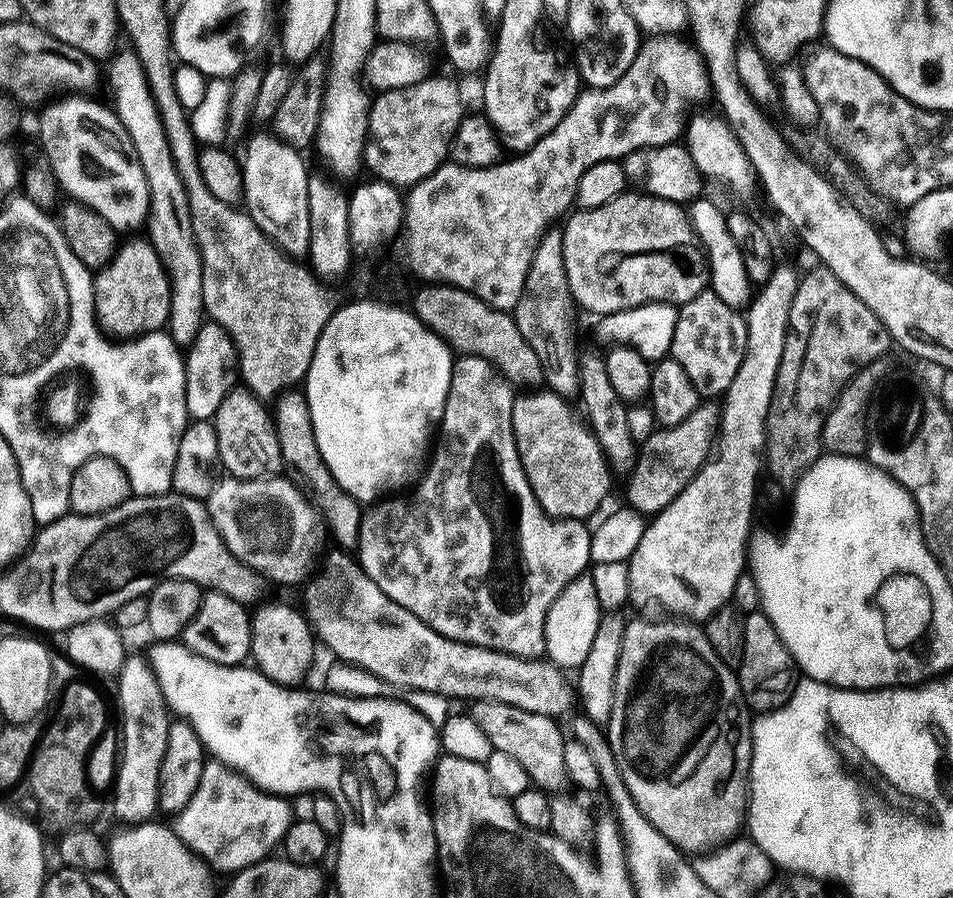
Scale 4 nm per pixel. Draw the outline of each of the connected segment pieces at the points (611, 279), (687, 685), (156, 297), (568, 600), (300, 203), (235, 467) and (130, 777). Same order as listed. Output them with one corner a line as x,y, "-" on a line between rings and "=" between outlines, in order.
625,190
618,198
606,202
606,206
573,211
567,220
568,225
563,225
562,231
566,278
570,282
572,298
581,309
596,312
597,317
643,304
679,306
709,287
706,253
692,229
689,213
681,205
636,190
=
664,618
657,624
643,624
640,620
632,620
623,625
624,637
620,643
620,656
616,660
616,681
614,682
614,698
612,699
612,711
607,713
608,720
608,744
612,747
612,760
620,771
619,783
630,790
630,798
642,810
646,822
658,830
671,844
685,854
708,854
713,850
720,849
729,840
737,839
739,828
743,829
746,824
748,810
748,797
750,795
750,777
752,775
752,722
748,706
742,698
740,682
736,673
727,668
714,654
714,646
706,638
703,627
692,622
685,622
680,618
=
147,239
121,243
111,264
95,273
90,299
100,331
112,338
135,338
145,332
159,332
168,323
170,288
158,254
=
582,573
565,586
545,616
544,646
549,661
562,670
579,669
593,648
594,637
602,619
602,609
593,578
=
269,134
254,137
248,144
248,157
243,157
242,160
243,203
248,215
283,252
293,258
307,257
310,246
310,173
300,156
303,155
297,149
=
237,386
222,398
214,417
218,434
218,454
220,462
229,477
237,480
256,480
264,478
267,472
282,468
284,459
278,446
276,422
269,405
247,387
=
129,655
118,677
120,683
120,716
124,719
124,732
122,728
122,751
118,756
118,767
114,781
116,793
112,796
112,808
124,826
146,824
157,815
160,803
160,771
162,758
166,754
168,741
168,725
170,723
170,709
164,700
162,690
158,686
152,667
145,659

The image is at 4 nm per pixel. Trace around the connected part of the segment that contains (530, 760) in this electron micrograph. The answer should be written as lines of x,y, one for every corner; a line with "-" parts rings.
477,700
471,705
470,714
486,730
493,749
502,754
514,754
526,770
529,781
540,791
560,794
570,784
570,773
566,766
564,741
566,733
559,728
557,721
546,714
534,714
518,706
510,706
497,700

